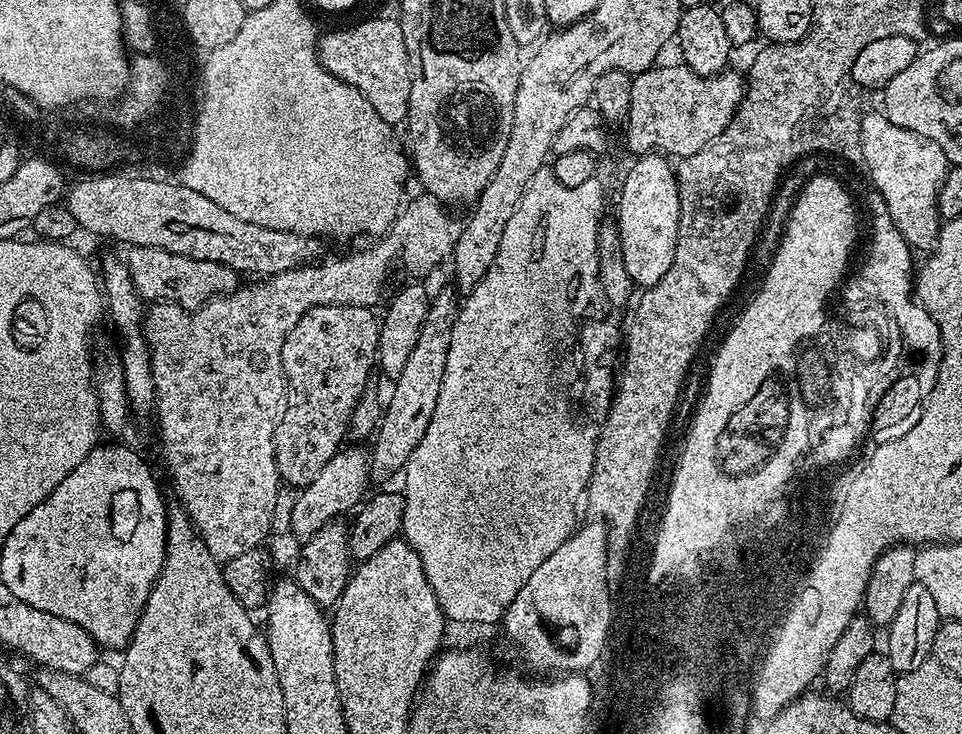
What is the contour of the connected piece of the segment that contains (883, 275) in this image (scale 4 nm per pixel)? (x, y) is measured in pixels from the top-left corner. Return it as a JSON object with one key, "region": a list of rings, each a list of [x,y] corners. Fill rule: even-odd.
{"region":[[[872,190],[866,198],[866,204],[872,218],[872,236],[867,256],[862,260],[860,276],[854,276],[846,290],[846,304],[852,316],[858,318],[874,318],[872,308],[866,306],[888,306],[892,302],[905,303],[914,298],[915,263],[912,264],[913,249],[902,236],[890,217],[889,207],[880,192]]]}

